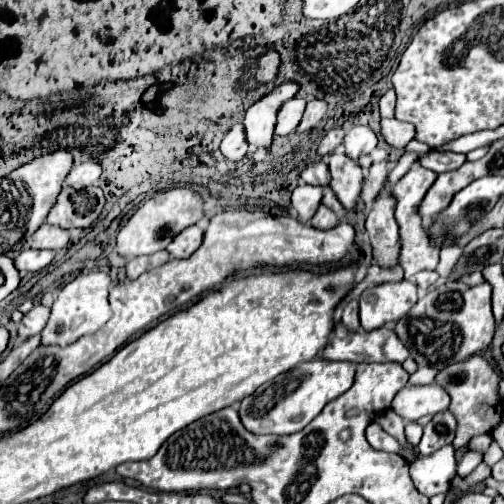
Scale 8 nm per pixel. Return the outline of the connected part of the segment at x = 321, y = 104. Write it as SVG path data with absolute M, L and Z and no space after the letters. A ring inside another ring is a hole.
M310 100L306 104L306 110L304 110L304 116L296 128L296 132L306 132L306 130L312 130L324 116L326 116L326 102L324 100Z

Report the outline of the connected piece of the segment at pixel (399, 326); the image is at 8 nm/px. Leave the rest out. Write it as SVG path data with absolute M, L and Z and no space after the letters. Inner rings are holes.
M446 282L442 286L436 286L412 306L406 318L400 318L394 324L394 332L398 334L402 344L408 348L410 356L418 362L418 366L440 366L440 368L462 362L486 350L494 338L494 330L496 326L492 316L492 286L488 282L482 282L478 286L466 286L462 282Z

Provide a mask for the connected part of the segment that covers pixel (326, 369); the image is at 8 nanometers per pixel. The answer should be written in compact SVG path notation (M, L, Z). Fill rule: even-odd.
M316 358L304 362L302 366L290 370L290 374L280 374L274 382L266 382L254 394L246 396L240 402L240 420L246 430L254 434L292 434L302 430L312 422L322 408L344 394L354 382L354 364L352 362L330 362Z

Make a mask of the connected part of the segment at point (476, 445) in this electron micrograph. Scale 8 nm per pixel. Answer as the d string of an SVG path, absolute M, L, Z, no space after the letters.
M483 434L474 437L469 443L469 449L484 454L492 441L494 441L492 434Z

